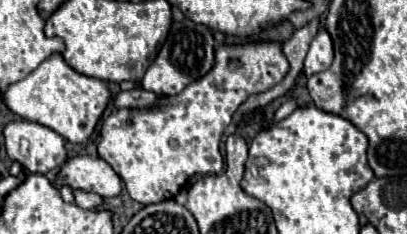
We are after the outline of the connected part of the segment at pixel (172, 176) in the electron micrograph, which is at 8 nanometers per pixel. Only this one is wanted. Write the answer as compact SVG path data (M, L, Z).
M247 42L235 46L217 46L215 50L215 66L207 76L189 84L177 96L163 96L155 108L123 108L113 112L103 120L101 140L99 140L99 156L111 164L111 168L123 176L127 184L127 192L137 202L153 204L175 198L179 188L187 182L187 178L195 174L219 174L223 171L224 158L220 153L219 144L223 128L231 122L237 106L247 98L247 94L263 92L277 82L289 70L289 62L281 52L281 44L277 42Z

